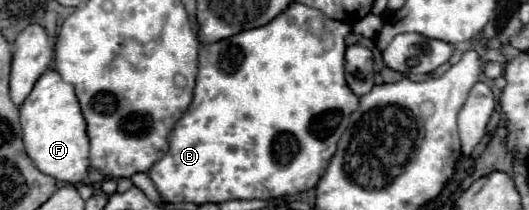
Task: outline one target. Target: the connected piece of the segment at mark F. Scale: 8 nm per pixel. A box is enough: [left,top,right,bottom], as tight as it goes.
[19,69,89,185]

